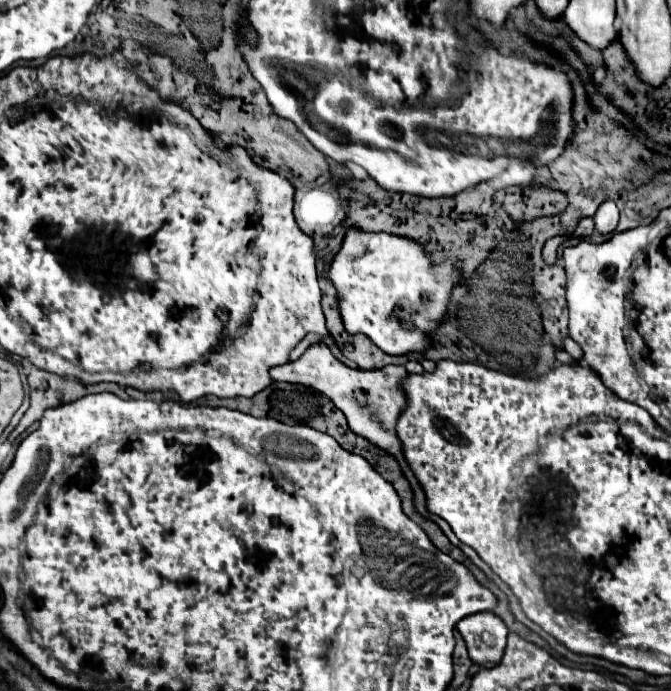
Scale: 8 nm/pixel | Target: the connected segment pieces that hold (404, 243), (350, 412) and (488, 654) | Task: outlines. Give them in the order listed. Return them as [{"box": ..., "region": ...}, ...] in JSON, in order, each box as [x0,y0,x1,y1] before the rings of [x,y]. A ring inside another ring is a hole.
[{"box":[330,229,460,355],"region":[[[350,229],[342,243],[340,253],[330,265],[330,279],[338,291],[340,315],[344,321],[344,329],[350,335],[364,333],[374,345],[378,345],[388,355],[404,355],[412,351],[424,351],[430,345],[428,331],[436,329],[446,315],[446,305],[450,293],[460,277],[460,271],[454,263],[442,261],[434,265],[426,255],[424,247],[408,237],[398,237],[390,233],[364,233],[358,229]]]},{"box":[270,343,410,471],"region":[[[324,343],[308,347],[306,353],[294,363],[284,363],[284,365],[270,369],[272,381],[296,383],[296,385],[308,387],[312,391],[318,391],[318,393],[330,397],[330,401],[346,415],[350,431],[354,431],[358,437],[364,437],[378,449],[392,455],[398,461],[402,471],[410,471],[410,467],[406,465],[406,459],[402,457],[394,425],[396,425],[398,413],[402,413],[402,407],[404,407],[404,393],[400,389],[400,381],[406,375],[408,375],[408,371],[402,365],[386,365],[376,371],[362,371],[362,369],[354,371],[354,369],[342,365]],[[388,403],[390,403],[390,415],[386,413]]]},{"box":[456,613,508,669],"region":[[[476,613],[474,617],[466,617],[456,625],[458,633],[466,641],[470,659],[480,669],[492,669],[500,663],[508,629],[500,617],[494,613]]]}]

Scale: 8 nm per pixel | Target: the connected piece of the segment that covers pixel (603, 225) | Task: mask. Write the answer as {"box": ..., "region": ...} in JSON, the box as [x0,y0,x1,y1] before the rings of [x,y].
{"box":[594,201,618,235],"region":[[[606,201],[594,215],[594,223],[596,223],[596,231],[600,235],[606,235],[606,233],[612,233],[618,225],[618,209],[612,201]]]}

